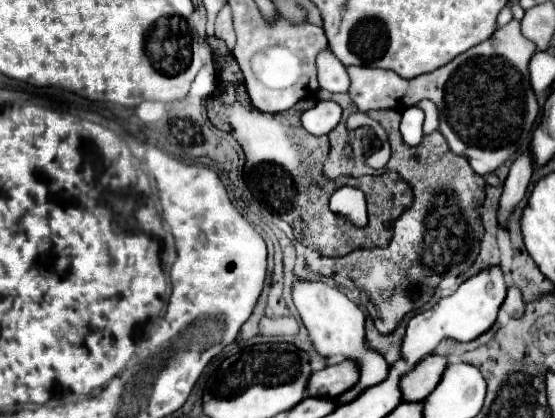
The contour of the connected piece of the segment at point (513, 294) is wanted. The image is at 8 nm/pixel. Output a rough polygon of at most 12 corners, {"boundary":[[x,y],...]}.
{"boundary":[[510,286],[498,312],[498,324],[520,318],[526,302],[520,290]]}

